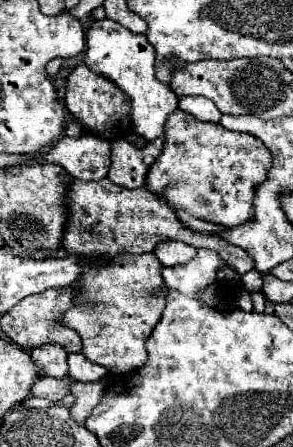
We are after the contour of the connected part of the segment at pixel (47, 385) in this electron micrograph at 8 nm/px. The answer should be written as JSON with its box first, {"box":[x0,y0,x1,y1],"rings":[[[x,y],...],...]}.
{"box":[33,375,75,401],"rings":[[[65,375],[65,377],[61,377],[61,379],[45,377],[45,379],[39,379],[39,381],[33,385],[33,395],[35,395],[35,397],[47,397],[47,399],[59,401],[59,399],[63,399],[65,395],[69,395],[71,383],[75,383],[75,379],[73,379],[71,375]]]}

